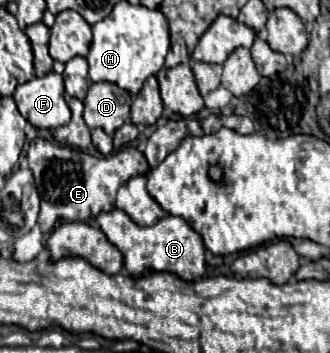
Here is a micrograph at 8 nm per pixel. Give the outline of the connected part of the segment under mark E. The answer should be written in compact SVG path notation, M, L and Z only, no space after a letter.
M34 138L28 148L28 164L36 178L36 188L40 194L40 216L38 226L44 234L54 230L58 220L82 220L88 222L102 212L114 210L116 192L130 178L146 174L150 170L142 152L132 146L118 150L116 154L96 158L88 152L70 146L58 146L44 138Z

